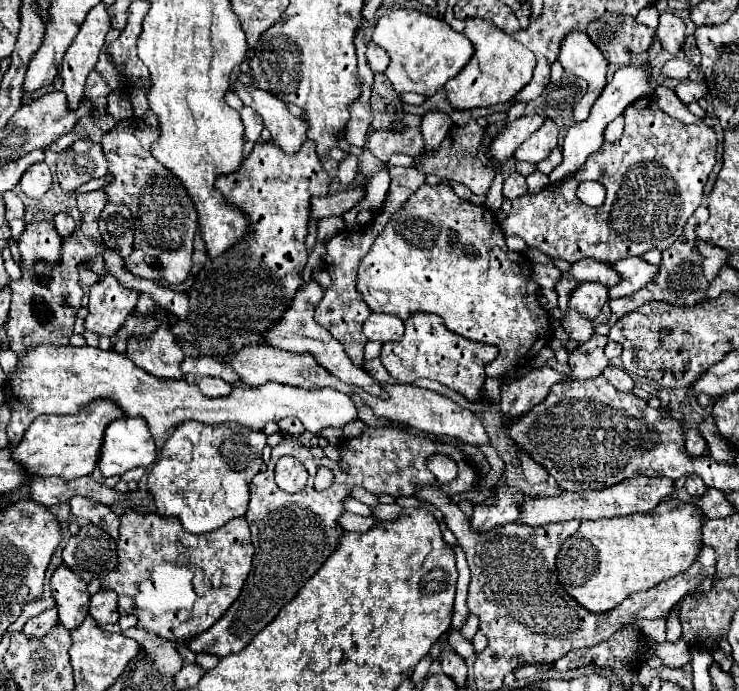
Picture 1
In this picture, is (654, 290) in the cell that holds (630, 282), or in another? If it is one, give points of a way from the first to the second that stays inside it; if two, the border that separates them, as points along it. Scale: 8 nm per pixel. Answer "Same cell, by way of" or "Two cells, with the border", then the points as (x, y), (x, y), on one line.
Two cells, with the border (610, 299), (630, 297), (634, 292), (640, 291), (641, 287), (644, 287), (655, 278), (658, 265)

